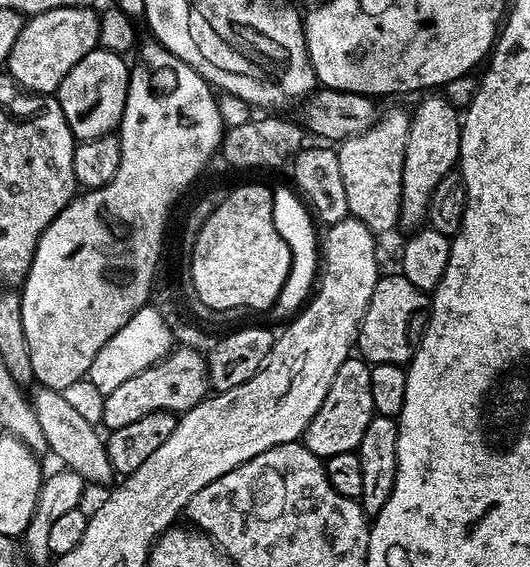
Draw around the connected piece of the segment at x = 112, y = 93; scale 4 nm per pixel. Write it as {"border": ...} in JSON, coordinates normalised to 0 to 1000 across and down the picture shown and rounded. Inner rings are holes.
{"border":[[[181,81],[153,102],[153,109],[145,109],[145,116],[138,116],[138,123],[130,123],[130,131],[123,131],[108,168],[143,249],[206,240],[223,228],[240,178],[243,113],[236,106],[230,97]]]}

